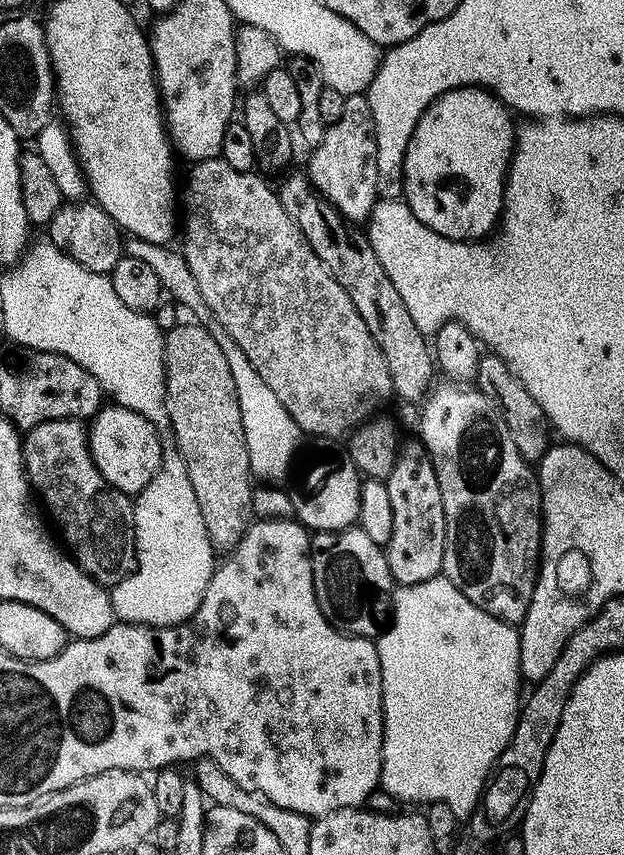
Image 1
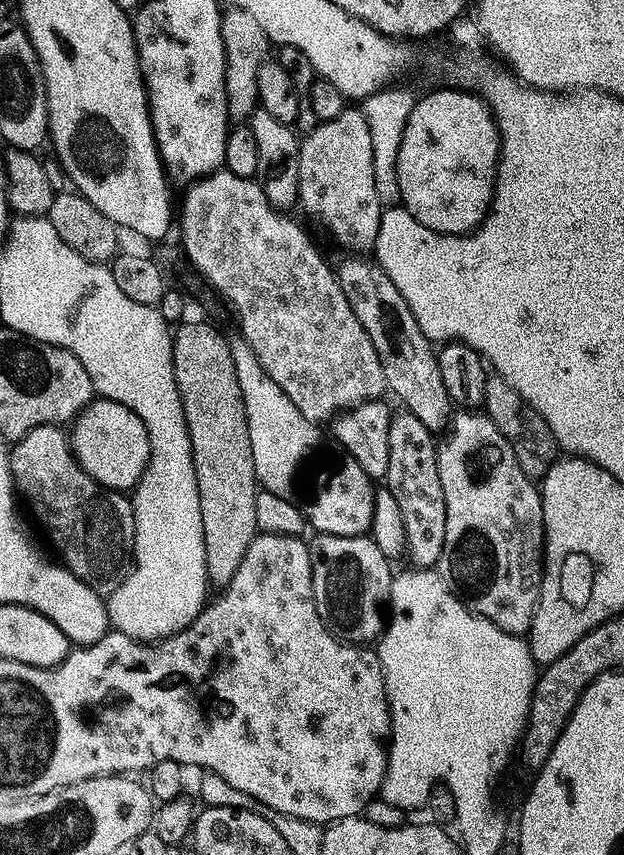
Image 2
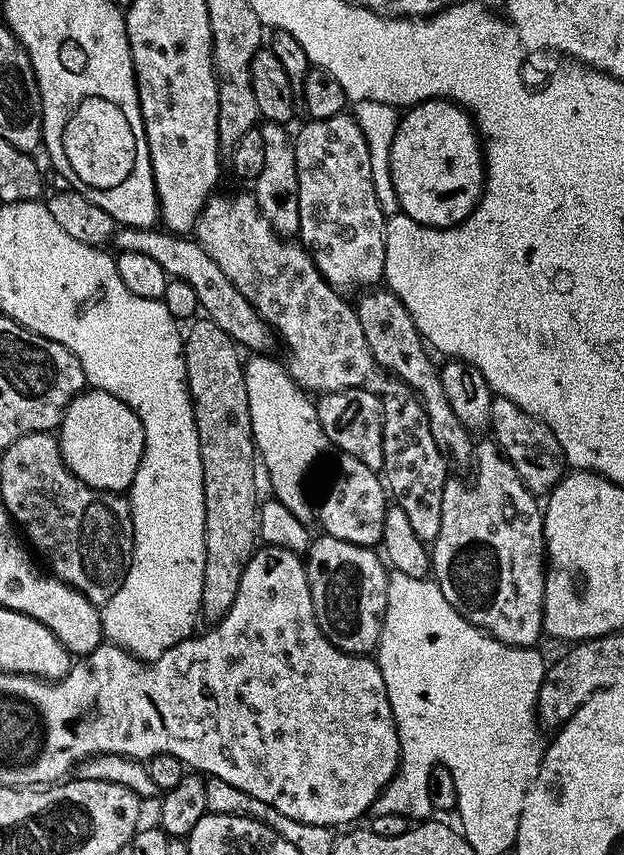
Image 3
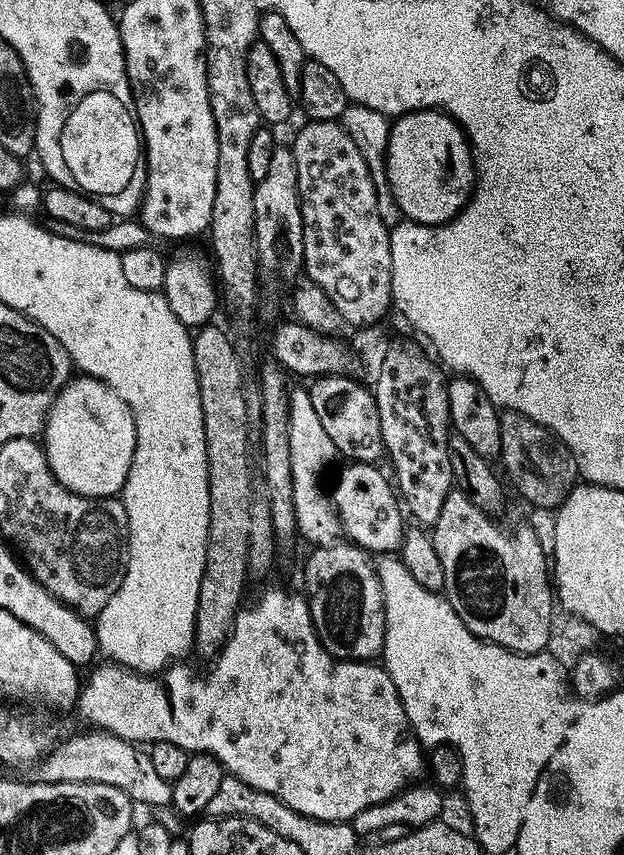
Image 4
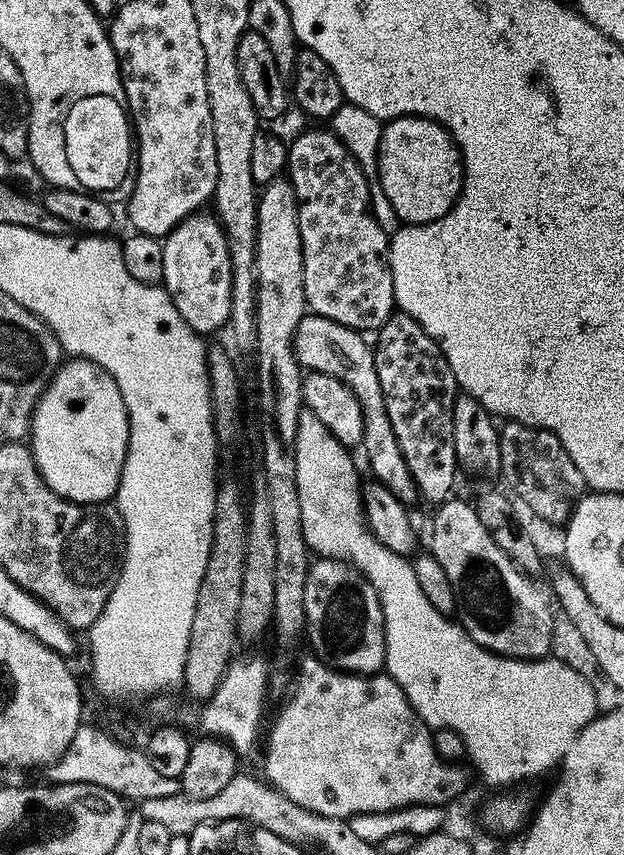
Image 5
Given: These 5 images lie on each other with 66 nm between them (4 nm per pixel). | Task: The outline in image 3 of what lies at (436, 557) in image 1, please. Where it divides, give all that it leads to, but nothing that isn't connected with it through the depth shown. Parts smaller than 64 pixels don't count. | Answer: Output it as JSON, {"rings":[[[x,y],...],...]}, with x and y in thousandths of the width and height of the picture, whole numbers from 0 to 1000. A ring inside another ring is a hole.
{"rings":[[[628,447],[612,458],[615,473],[615,511],[612,525],[617,531],[614,560],[631,589],[643,593],[657,606],[657,614],[670,629],[691,634],[702,629],[708,615],[708,573],[721,560],[720,539],[712,537],[689,505],[689,494],[673,464],[651,449]]]}

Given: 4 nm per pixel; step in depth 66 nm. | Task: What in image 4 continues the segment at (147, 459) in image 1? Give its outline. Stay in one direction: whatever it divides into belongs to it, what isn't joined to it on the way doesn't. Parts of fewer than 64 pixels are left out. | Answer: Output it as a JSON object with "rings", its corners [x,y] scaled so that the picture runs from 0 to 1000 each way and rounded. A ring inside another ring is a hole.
{"rings":[[[128,437],[104,449],[85,470],[77,482],[77,492],[71,495],[67,518],[87,559],[93,559],[93,564],[99,564],[106,573],[133,580],[184,581],[199,574],[199,565],[208,554],[208,540],[215,536],[215,484],[175,449],[154,444],[149,440]]]}

